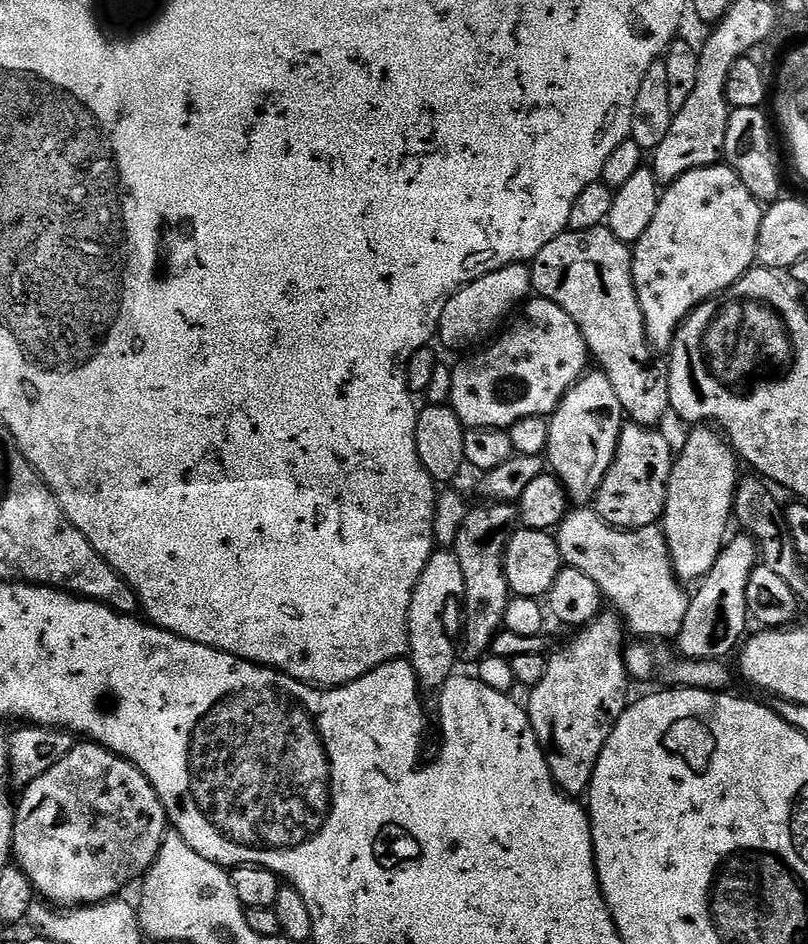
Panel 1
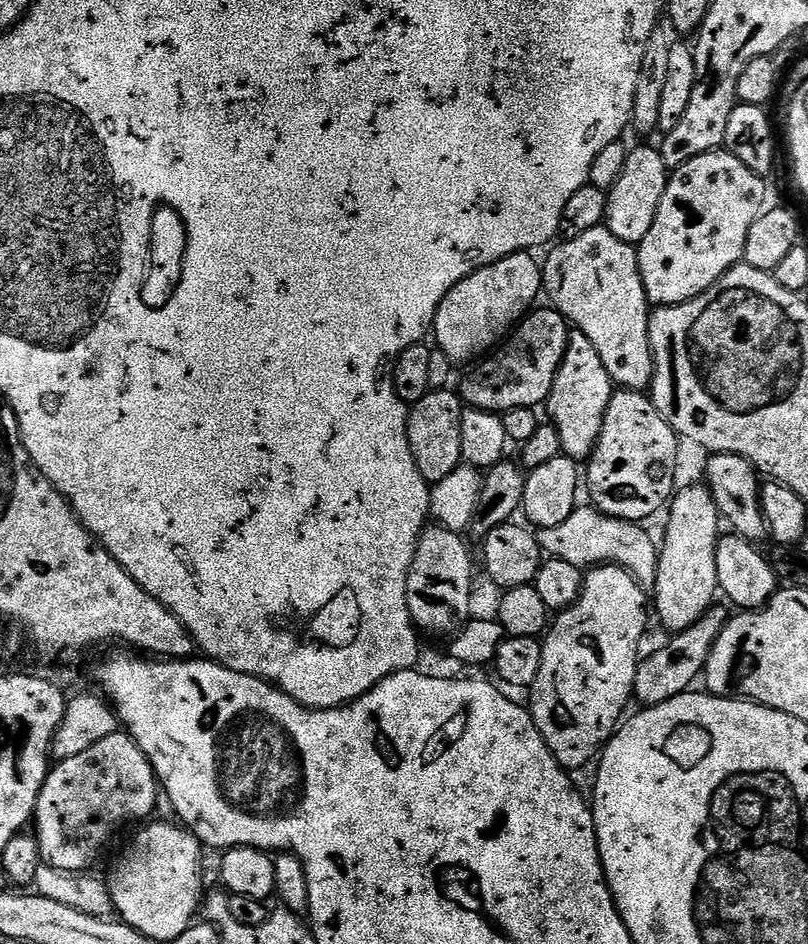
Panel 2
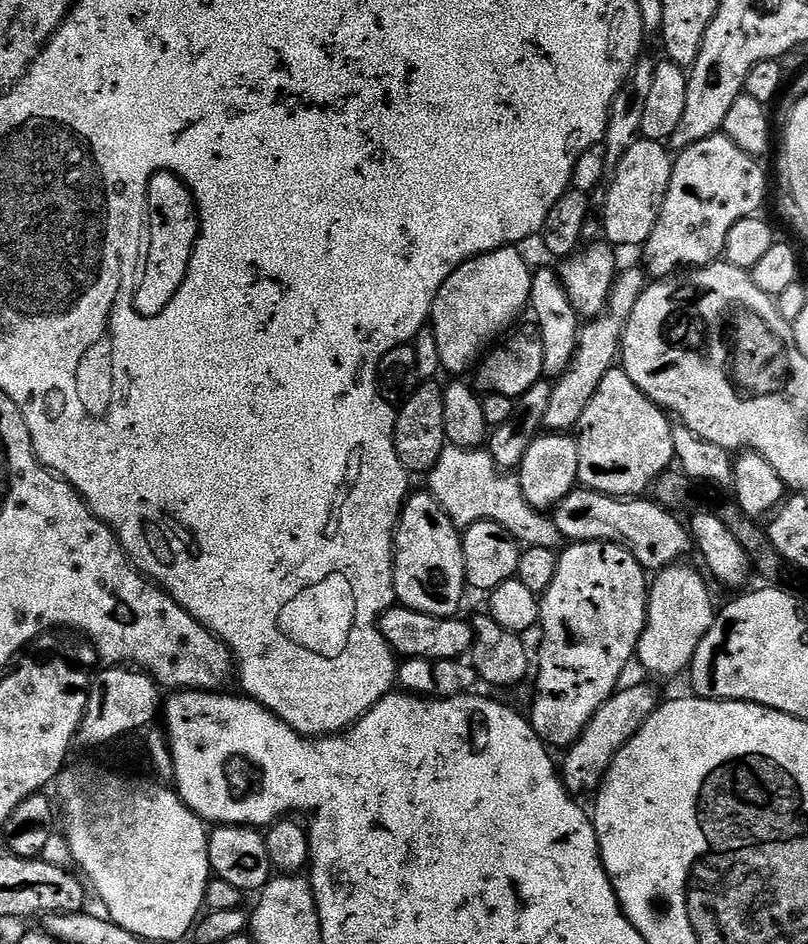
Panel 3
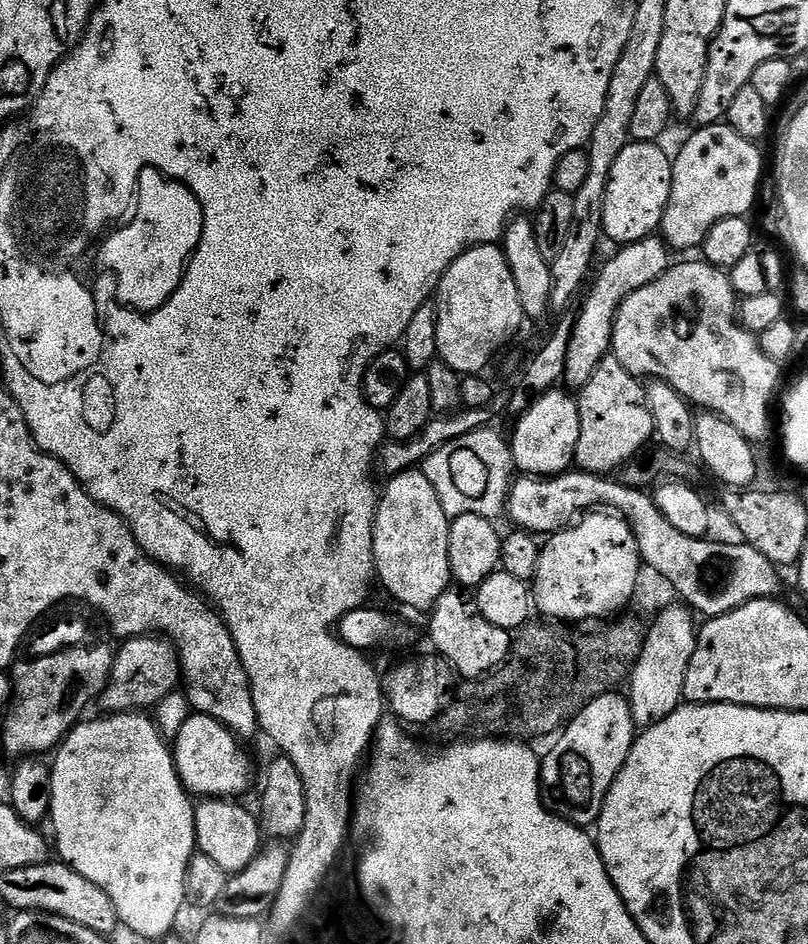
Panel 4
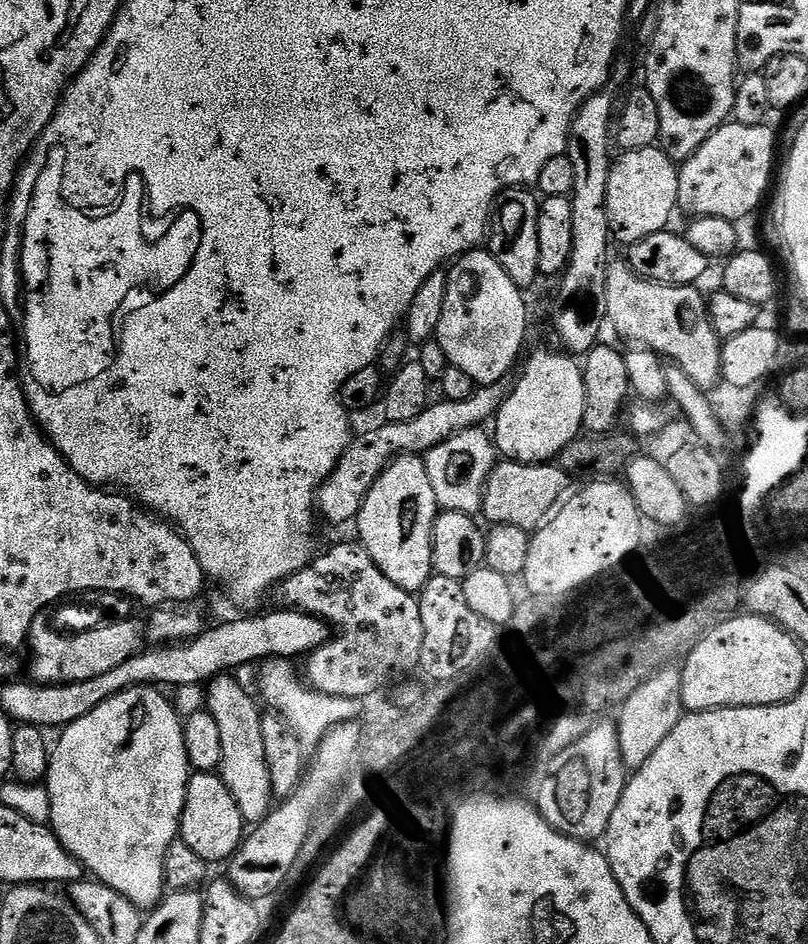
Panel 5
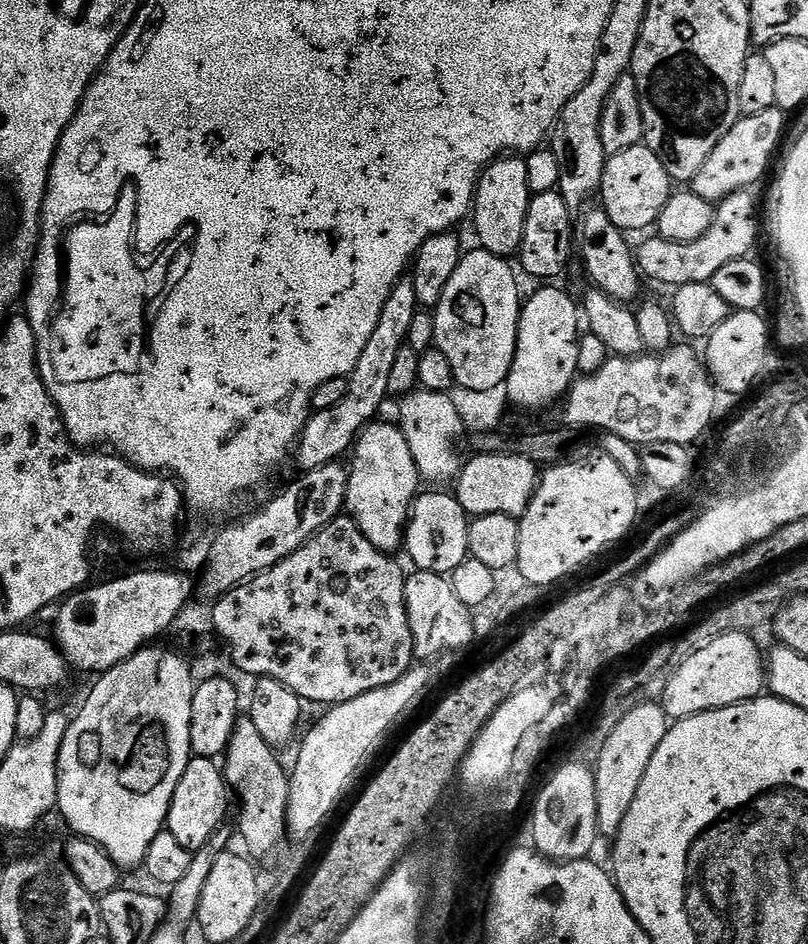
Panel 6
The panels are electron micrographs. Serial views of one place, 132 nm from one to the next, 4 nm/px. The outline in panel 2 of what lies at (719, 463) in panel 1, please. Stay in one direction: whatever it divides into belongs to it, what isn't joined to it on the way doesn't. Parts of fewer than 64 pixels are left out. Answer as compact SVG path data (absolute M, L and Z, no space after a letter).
M703 483L692 484L689 488L681 487L673 495L667 505L668 525L664 528L664 544L659 549L660 561L656 571L656 587L654 589L654 612L660 615L660 620L669 628L669 633L685 632L698 622L702 614L713 607L715 596L718 596L718 570L716 569L716 541L722 535L720 512L707 487Z

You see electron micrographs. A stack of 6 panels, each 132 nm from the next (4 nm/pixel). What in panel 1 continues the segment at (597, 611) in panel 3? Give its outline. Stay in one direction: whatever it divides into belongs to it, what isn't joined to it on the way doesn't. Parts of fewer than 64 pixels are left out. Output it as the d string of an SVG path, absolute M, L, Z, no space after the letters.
M612 610L601 611L593 624L585 624L575 633L576 636L565 648L553 651L548 656L546 674L536 688L531 689L532 696L526 703L526 711L534 726L534 734L548 759L550 774L561 792L572 798L580 798L587 793L588 783L592 781L594 766L606 746L612 733L614 718L621 716L630 703L628 684L630 677L624 664L626 629L617 613Z

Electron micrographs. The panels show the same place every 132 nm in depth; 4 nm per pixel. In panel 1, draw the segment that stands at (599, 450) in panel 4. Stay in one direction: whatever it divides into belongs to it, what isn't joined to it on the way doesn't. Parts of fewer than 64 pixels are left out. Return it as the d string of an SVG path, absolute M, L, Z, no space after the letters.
M634 423L621 428L614 462L606 470L594 501L596 513L614 528L653 527L664 514L673 459L674 448L672 452L671 442L660 430Z

